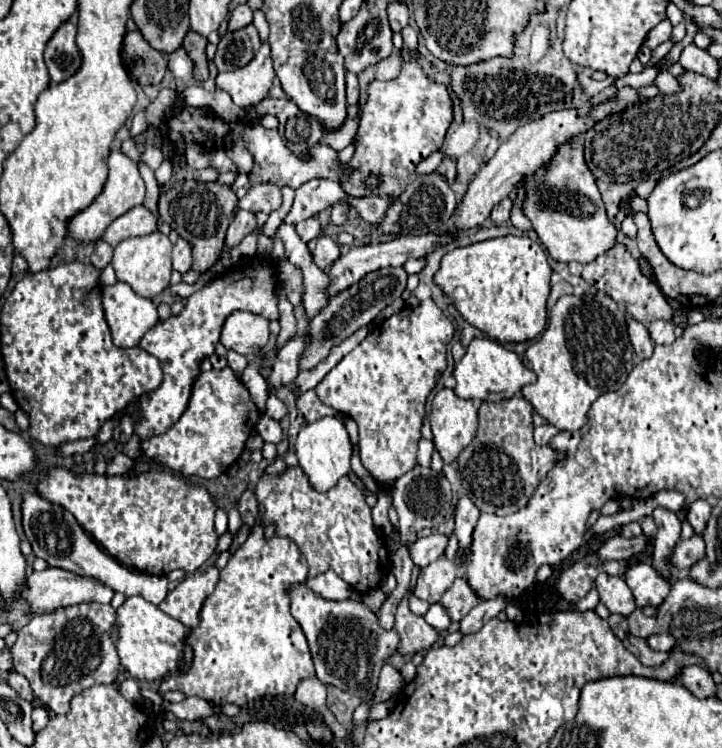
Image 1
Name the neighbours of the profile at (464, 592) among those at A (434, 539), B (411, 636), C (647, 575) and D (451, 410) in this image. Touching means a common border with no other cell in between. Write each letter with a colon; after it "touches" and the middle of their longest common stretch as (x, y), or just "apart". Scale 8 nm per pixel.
A: apart
B: apart
C: apart
D: apart

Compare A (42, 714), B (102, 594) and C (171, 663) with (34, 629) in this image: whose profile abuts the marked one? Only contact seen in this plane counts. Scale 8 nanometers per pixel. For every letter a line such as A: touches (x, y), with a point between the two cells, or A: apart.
A: touches (46, 707)
B: touches (71, 605)
C: touches (114, 642)

